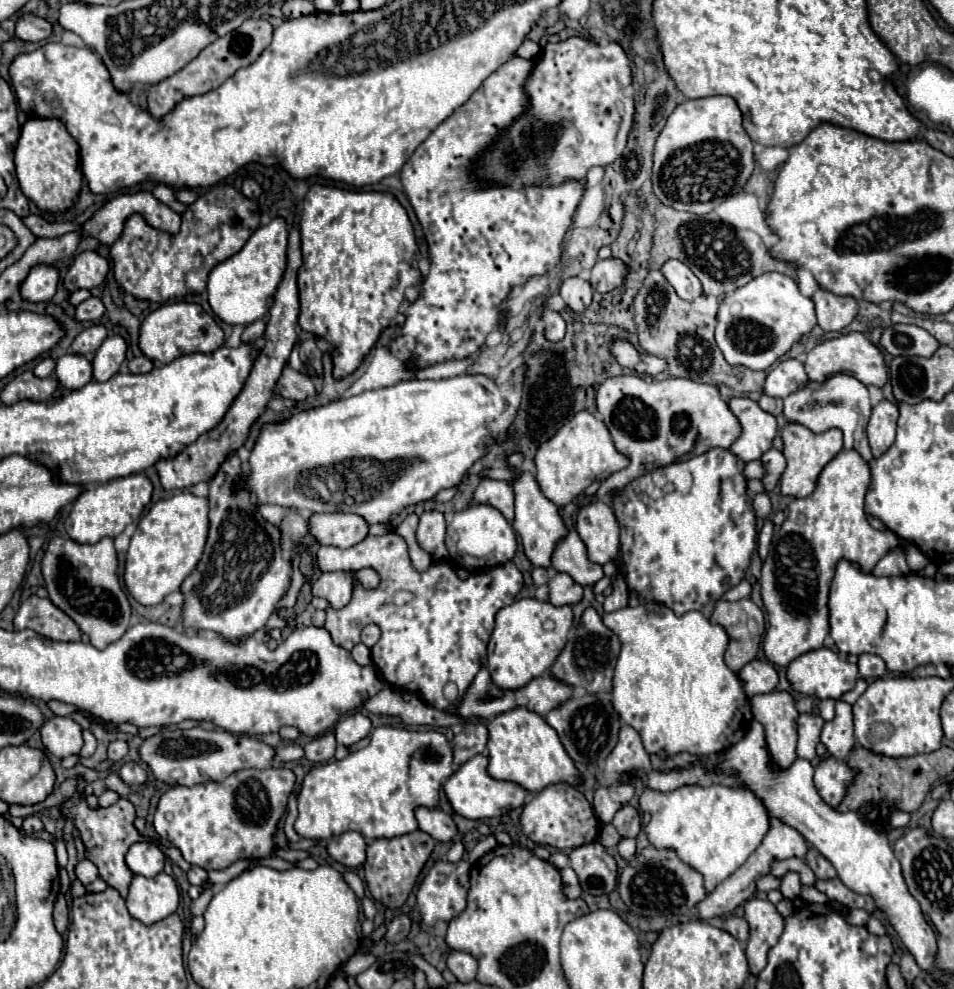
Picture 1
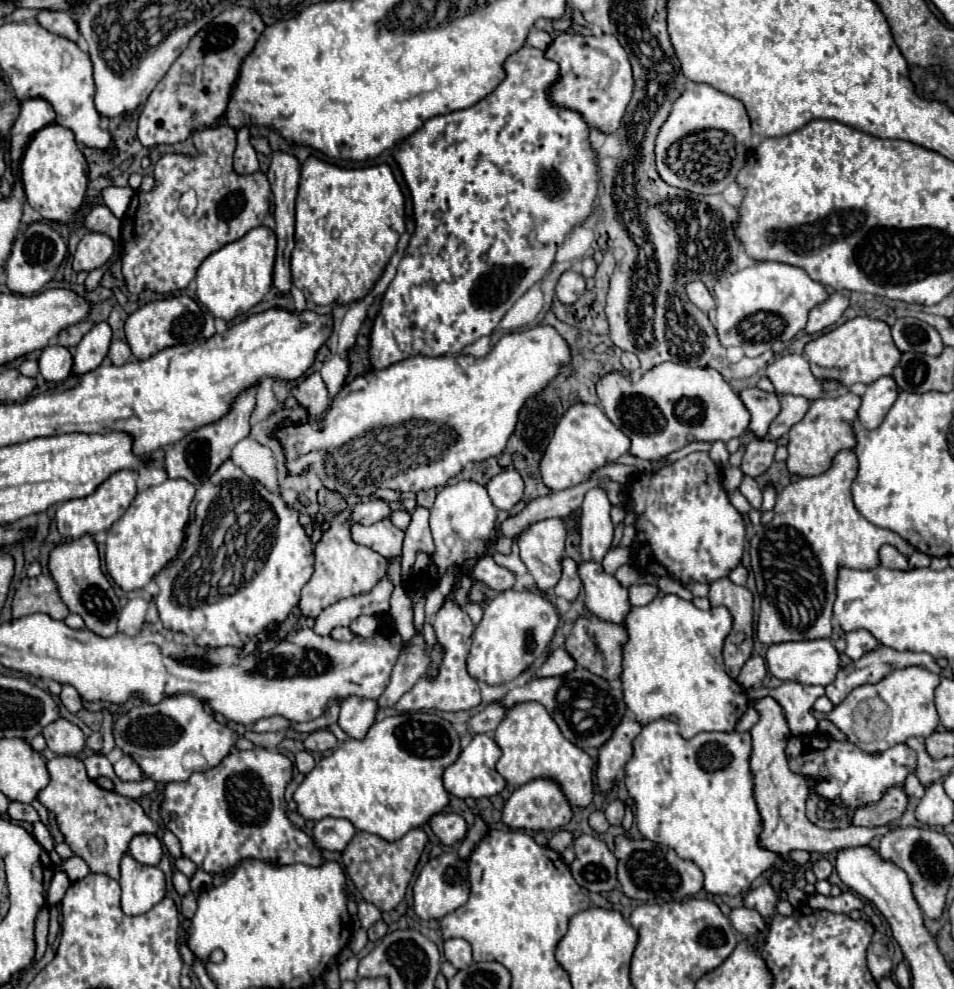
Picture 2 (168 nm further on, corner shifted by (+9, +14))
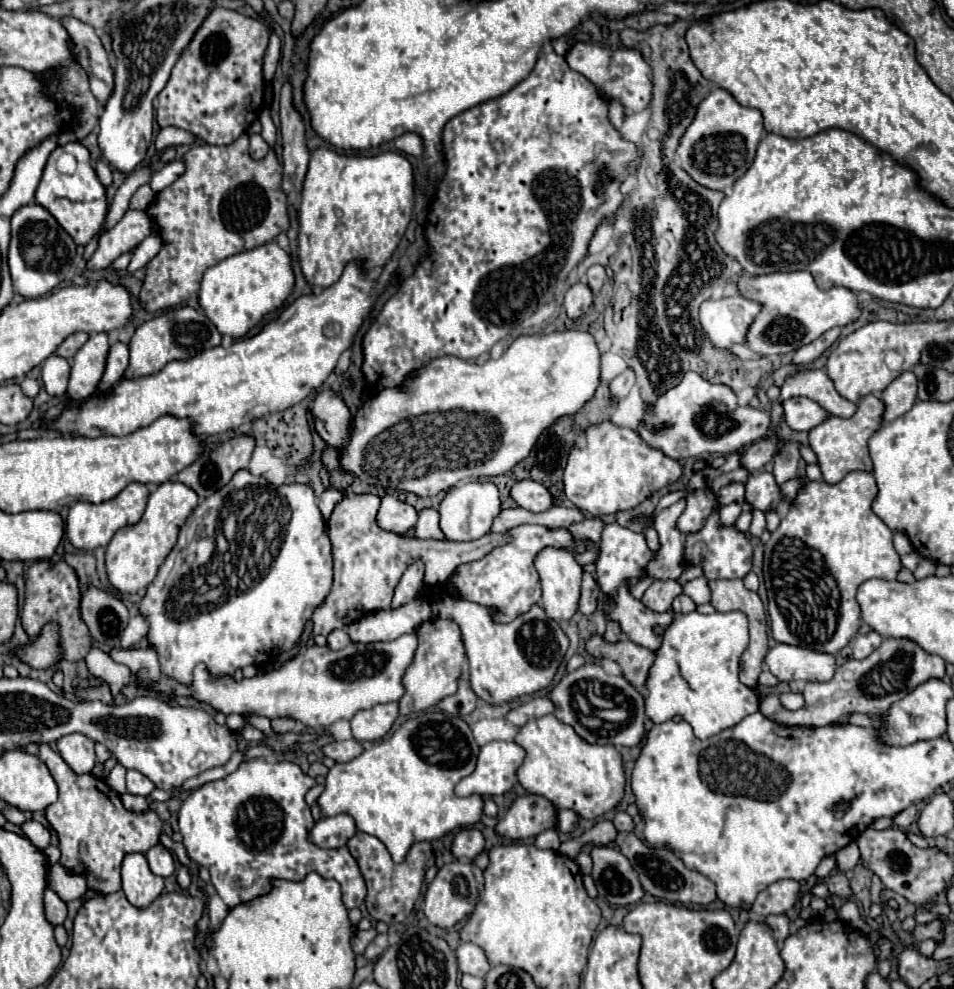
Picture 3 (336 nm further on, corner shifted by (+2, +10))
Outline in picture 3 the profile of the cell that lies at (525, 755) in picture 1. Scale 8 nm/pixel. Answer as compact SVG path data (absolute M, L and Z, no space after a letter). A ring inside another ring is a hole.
M544 715L522 725L514 743L526 751L516 775L528 793L542 795L560 809L572 809L582 819L596 819L620 803L626 779L622 755L612 745L586 745L570 725L558 721L554 715Z

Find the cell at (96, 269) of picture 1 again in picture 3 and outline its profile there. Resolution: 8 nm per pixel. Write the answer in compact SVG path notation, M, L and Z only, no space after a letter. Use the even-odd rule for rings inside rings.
M126 211L126 215L98 239L98 247L86 267L90 271L106 269L122 253L140 245L152 233L152 221L146 211Z

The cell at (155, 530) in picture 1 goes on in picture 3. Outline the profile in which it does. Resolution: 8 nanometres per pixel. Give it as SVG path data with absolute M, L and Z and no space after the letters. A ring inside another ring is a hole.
M180 481L162 483L150 495L148 507L146 507L142 519L134 525L128 525L128 527L122 527L120 531L116 531L116 535L108 543L108 547L106 547L108 581L120 593L138 593L140 589L146 589L150 585L150 581L156 577L158 567L168 557L170 549L176 545L178 531L196 505L198 505L198 495L188 485L182 485Z

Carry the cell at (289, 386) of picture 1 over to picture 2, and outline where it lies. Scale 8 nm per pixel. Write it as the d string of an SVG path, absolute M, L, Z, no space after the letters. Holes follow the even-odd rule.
M313 373L307 379L299 381L297 387L293 389L293 397L297 399L299 405L303 405L307 409L311 421L319 421L329 407L327 387L319 373Z

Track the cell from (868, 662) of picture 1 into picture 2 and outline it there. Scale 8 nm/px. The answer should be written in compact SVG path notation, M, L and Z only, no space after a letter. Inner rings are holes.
M859 629L859 631L849 631L845 635L845 641L847 641L847 649L845 649L845 655L849 659L859 659L863 657L867 651L873 651L879 643L877 639L867 631L867 629Z

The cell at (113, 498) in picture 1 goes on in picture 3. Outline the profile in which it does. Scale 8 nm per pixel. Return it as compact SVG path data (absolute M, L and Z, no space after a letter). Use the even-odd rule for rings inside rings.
M130 483L130 485L126 485L124 491L120 491L110 501L104 501L104 503L98 503L98 505L90 505L90 503L84 503L84 501L72 503L68 519L66 519L66 535L76 549L94 551L96 547L104 547L104 545L110 543L112 535L118 529L122 529L126 525L132 525L142 517L144 509L146 509L146 501L148 501L146 485L144 483Z

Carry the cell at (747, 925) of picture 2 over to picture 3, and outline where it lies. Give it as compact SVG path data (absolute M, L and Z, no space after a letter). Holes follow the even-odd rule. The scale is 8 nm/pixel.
M768 915L768 917L764 917L762 923L766 923L772 929L772 935L778 941L784 941L790 933L790 921L786 915Z

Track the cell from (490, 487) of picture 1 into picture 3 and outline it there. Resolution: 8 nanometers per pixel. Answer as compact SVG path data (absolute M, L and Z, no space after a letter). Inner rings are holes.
M532 479L516 481L510 489L510 497L516 501L518 507L524 507L532 513L540 513L540 511L546 511L552 507L552 499L550 499L548 489Z

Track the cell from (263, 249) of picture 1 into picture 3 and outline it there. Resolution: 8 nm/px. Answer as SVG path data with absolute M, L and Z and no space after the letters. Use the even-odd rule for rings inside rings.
M270 241L210 267L202 279L200 305L222 335L238 339L258 325L264 315L282 307L286 297L292 293L292 287L294 273L290 255L276 241Z

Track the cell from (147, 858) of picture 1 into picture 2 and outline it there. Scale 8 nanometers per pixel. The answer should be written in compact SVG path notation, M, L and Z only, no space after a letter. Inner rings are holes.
M137 835L131 841L129 853L143 865L159 865L163 849L155 835Z

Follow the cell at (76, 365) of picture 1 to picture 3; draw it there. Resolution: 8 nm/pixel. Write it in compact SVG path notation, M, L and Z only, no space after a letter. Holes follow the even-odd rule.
M52 355L42 365L42 383L48 395L64 395L70 377L70 365L64 357Z

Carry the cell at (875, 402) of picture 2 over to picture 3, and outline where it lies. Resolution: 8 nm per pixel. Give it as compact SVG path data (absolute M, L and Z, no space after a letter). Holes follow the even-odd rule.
M906 371L882 391L882 403L884 403L882 421L894 421L902 413L910 411L914 401L916 401L914 373Z

